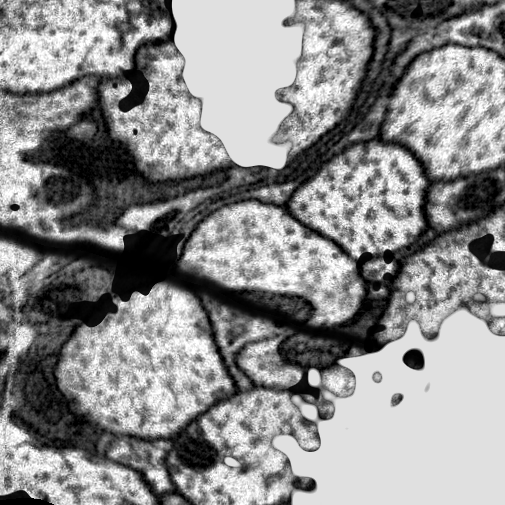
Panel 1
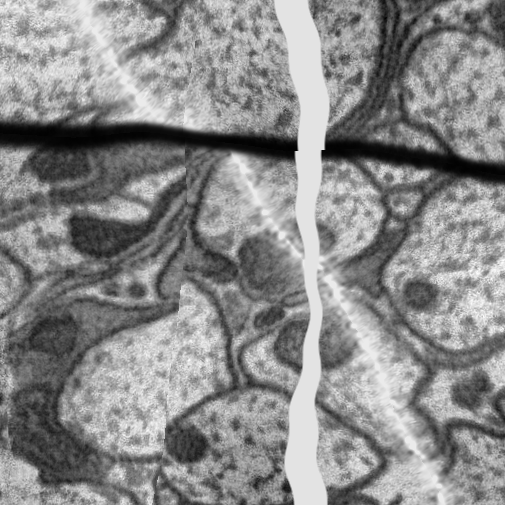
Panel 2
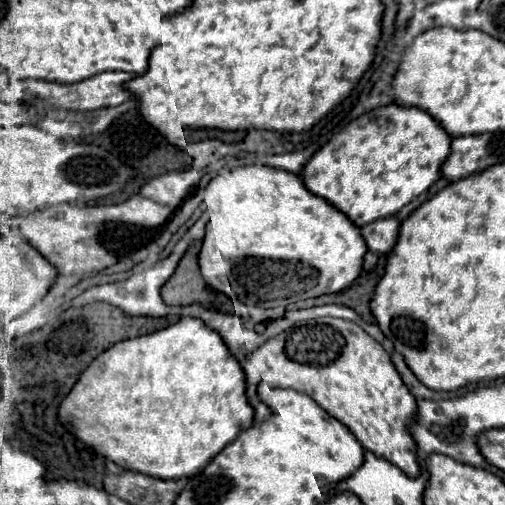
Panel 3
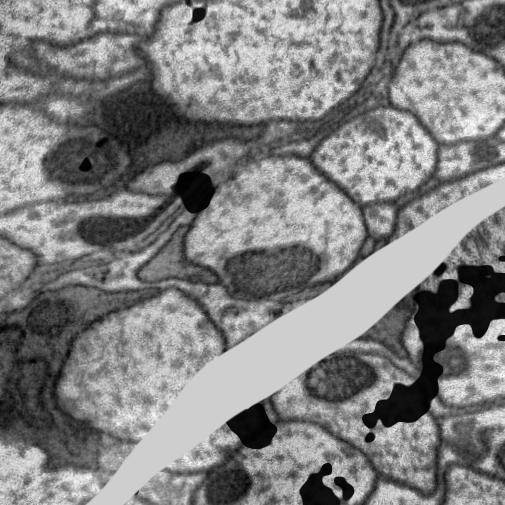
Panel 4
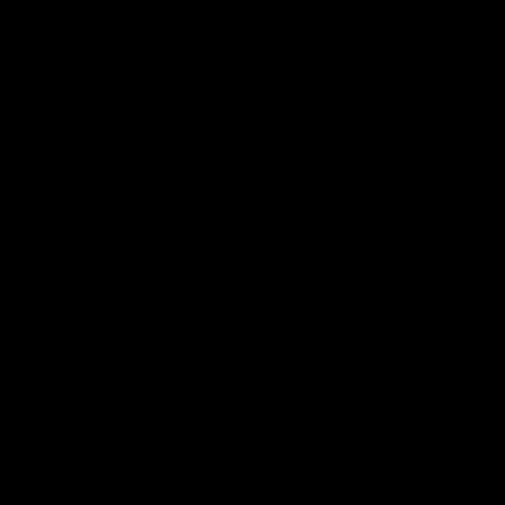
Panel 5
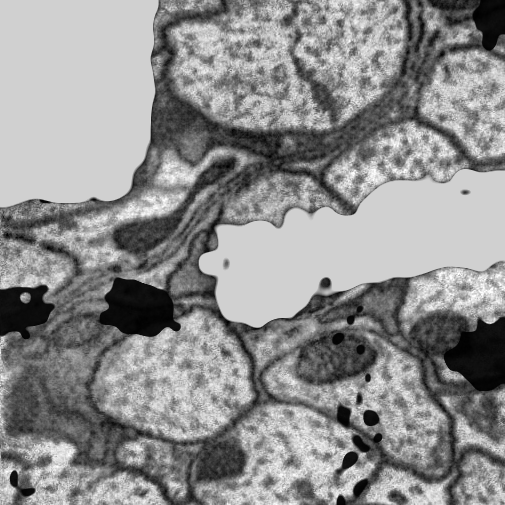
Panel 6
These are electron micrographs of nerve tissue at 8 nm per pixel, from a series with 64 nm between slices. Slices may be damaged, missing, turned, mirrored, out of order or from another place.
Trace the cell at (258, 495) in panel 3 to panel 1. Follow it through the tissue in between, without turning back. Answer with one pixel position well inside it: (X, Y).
(260, 449)

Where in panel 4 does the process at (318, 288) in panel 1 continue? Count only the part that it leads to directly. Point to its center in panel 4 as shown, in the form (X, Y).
(274, 228)

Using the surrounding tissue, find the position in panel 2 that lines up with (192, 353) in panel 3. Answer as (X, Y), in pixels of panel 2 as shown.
(192, 311)

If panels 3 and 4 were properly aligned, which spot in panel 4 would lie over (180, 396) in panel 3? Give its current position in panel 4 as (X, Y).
(156, 358)

